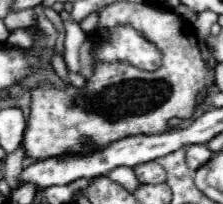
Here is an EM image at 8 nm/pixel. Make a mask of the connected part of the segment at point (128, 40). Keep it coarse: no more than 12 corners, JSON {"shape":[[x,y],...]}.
{"shape":[[131,26],[115,28],[99,48],[103,62],[141,70],[161,66],[159,50]]}

